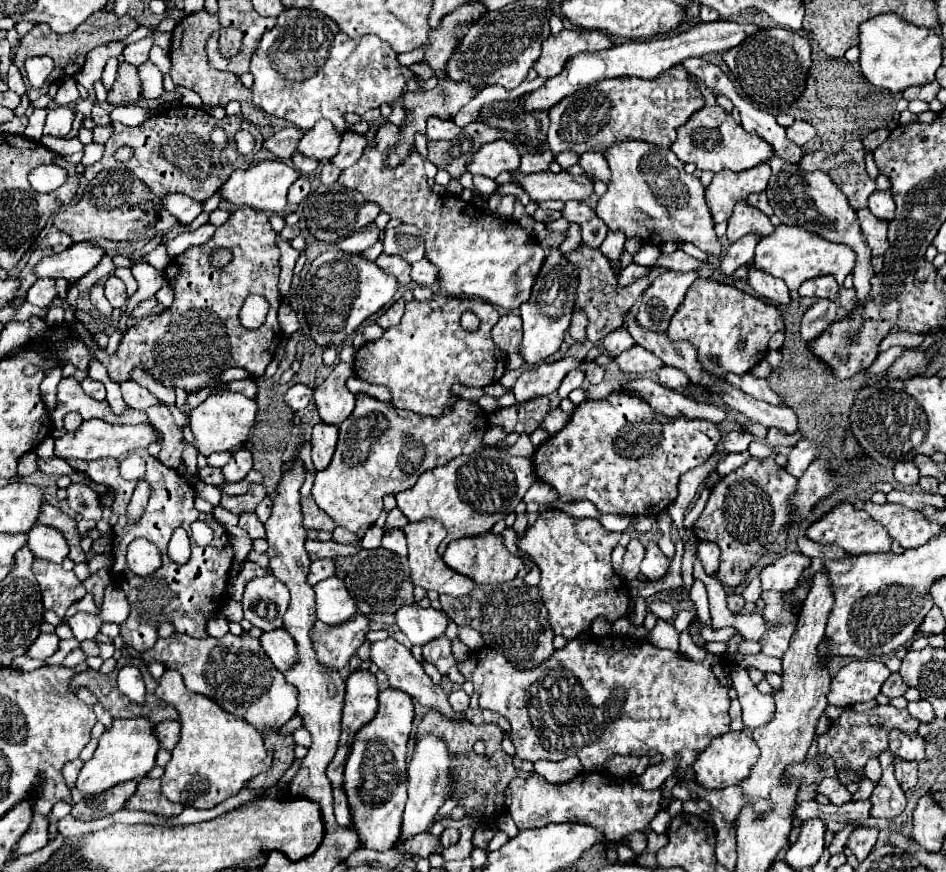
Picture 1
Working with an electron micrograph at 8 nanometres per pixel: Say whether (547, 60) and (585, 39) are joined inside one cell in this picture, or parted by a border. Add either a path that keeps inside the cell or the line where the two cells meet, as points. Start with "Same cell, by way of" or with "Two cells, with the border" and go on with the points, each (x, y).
Same cell, by way of (563, 49)

